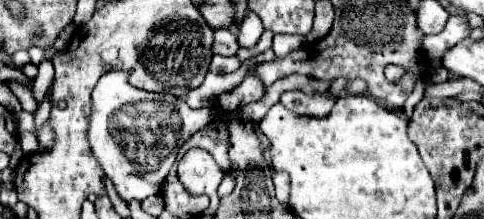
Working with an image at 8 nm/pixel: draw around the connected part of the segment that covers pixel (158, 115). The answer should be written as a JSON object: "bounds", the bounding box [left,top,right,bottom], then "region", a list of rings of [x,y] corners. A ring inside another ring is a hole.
{"bounds":[88,71,218,203],"region":[[[108,71],[92,91],[88,139],[94,157],[114,183],[118,197],[124,203],[134,199],[142,201],[148,195],[160,193],[184,141],[216,119],[216,115],[218,111],[214,107],[190,109],[180,97],[132,87],[128,83],[128,73],[124,71]]]}

